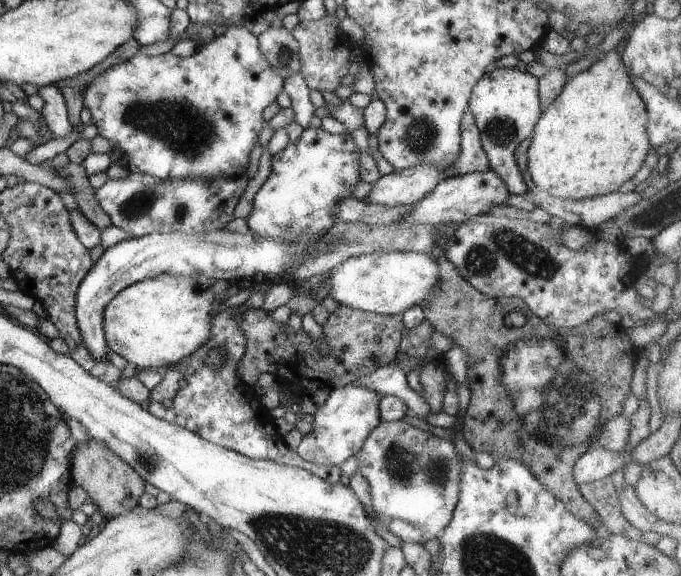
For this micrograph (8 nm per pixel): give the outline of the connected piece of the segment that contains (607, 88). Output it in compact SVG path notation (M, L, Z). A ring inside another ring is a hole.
M612 50L589 70L570 77L564 89L543 110L527 151L527 170L536 190L558 199L583 200L614 193L645 164L651 145L647 134L647 111L618 52Z

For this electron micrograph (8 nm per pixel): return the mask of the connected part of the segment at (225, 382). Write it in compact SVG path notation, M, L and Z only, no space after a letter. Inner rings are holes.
M250 307L226 308L224 312L215 314L211 321L211 334L208 341L204 342L199 350L175 364L175 368L184 373L184 379L188 384L178 390L178 394L173 399L174 404L167 408L150 398L151 402L147 410L158 419L186 428L210 443L234 450L250 459L263 459L303 469L322 478L325 482L340 483L343 475L340 466L318 465L304 461L294 450L288 448L285 438L278 433L274 416L261 404L261 396L255 392L253 387L246 385L239 378L238 364L245 354L247 344L235 320L241 313L241 309L246 311ZM221 346L226 348L226 362L220 370L212 370L204 363L204 357L210 349Z

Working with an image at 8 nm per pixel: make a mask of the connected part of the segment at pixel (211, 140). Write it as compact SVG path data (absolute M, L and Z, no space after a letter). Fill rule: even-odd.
M240 26L228 27L226 34L215 37L212 42L201 45L195 54L189 58L180 58L174 56L169 51L162 55L139 56L136 55L126 62L120 62L116 66L110 66L108 70L96 74L92 82L84 88L84 107L92 113L92 124L98 128L98 135L105 140L109 140L122 157L128 161L127 170L130 173L146 174L157 177L162 181L186 181L189 179L205 179L212 181L216 178L234 179L242 176L247 170L250 162L250 152L259 144L259 136L263 132L266 122L262 114L268 106L277 100L277 93L283 90L284 80L272 71L270 64L264 59L262 52L259 50L257 37Z

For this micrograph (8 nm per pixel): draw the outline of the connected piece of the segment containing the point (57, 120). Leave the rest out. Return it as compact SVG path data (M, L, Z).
M49 85L38 89L38 95L44 101L42 116L45 124L56 138L67 138L72 132L68 119L67 106L58 85Z

